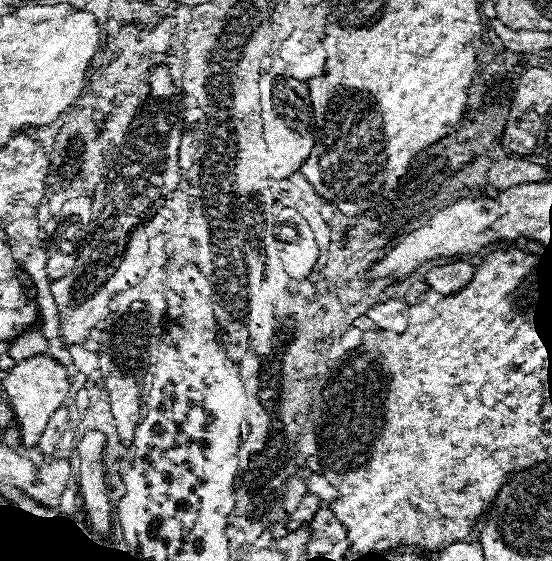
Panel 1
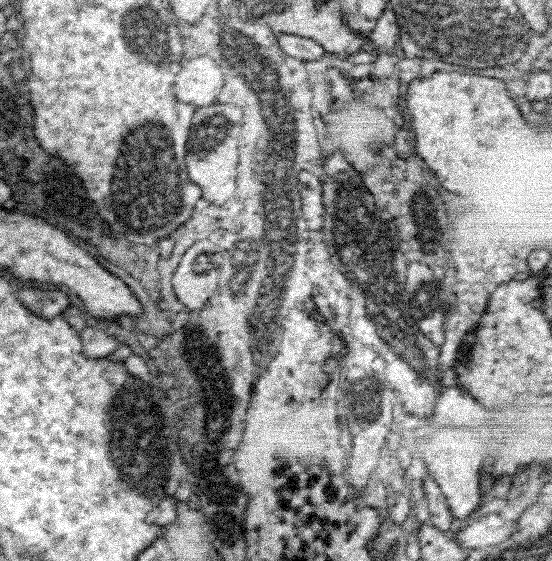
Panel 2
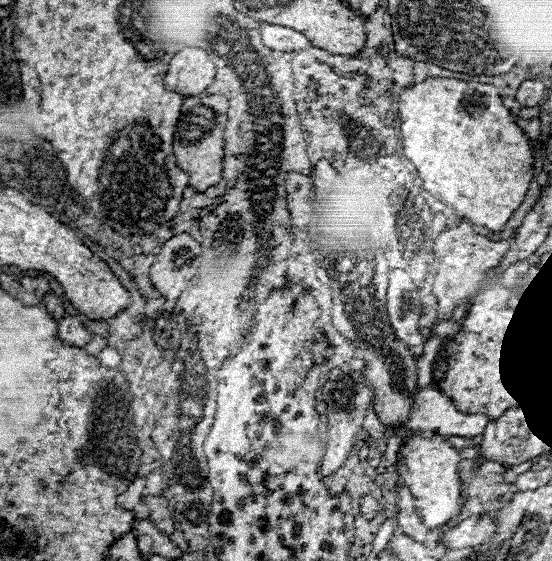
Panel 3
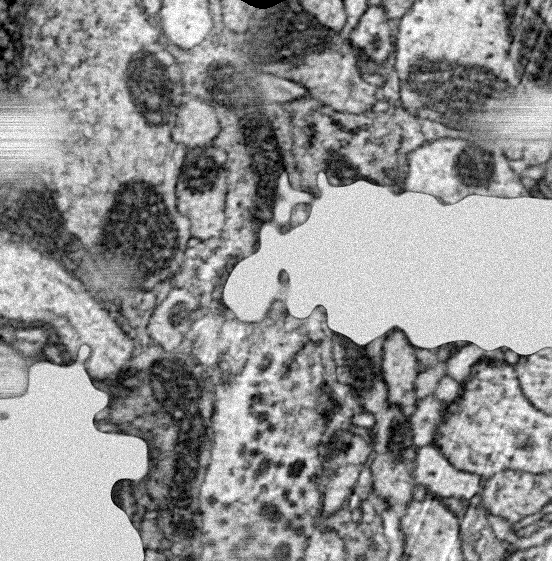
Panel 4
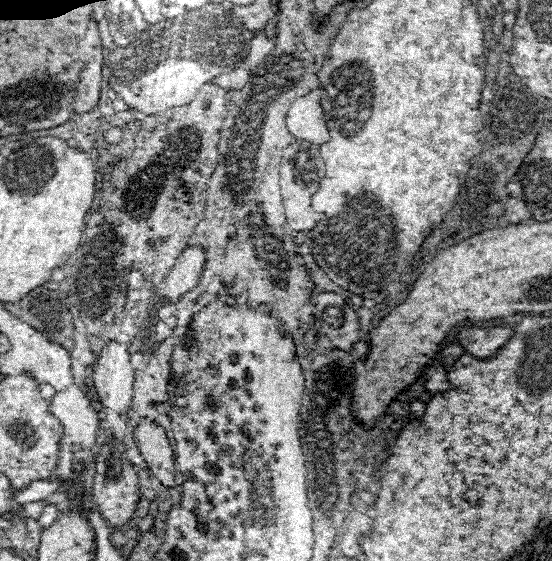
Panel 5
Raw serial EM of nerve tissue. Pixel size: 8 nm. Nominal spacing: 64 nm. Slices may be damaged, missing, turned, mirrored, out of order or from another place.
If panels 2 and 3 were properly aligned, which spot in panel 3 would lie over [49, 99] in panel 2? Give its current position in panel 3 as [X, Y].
[39, 81]

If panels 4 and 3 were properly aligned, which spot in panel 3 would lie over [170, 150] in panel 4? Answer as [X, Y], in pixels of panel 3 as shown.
[167, 99]

